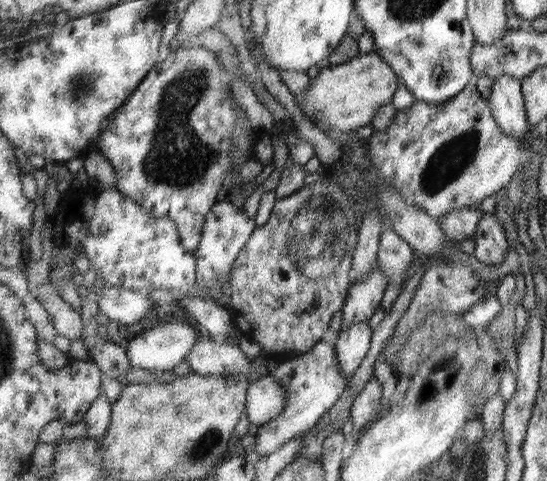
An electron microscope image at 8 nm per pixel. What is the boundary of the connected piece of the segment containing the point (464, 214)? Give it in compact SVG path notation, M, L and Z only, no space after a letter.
M470 207L453 210L447 215L441 215L441 218L437 221L443 227L447 239L469 246L475 233L477 233L477 229L479 229L479 222L483 220L483 215L485 215L483 211Z

